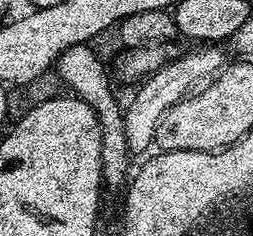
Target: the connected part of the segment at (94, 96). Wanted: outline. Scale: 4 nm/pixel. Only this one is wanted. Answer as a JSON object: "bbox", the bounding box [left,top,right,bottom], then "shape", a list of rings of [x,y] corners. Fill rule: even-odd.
{"bbox":[57,44,133,190],"shape":[[[90,44],[69,47],[60,55],[57,62],[57,70],[59,69],[60,79],[71,88],[68,90],[70,90],[74,96],[79,97],[85,103],[89,103],[89,105],[93,107],[93,111],[99,120],[99,125],[103,129],[103,138],[101,139],[101,175],[103,176],[103,185],[106,186],[106,188],[120,188],[119,190],[122,190],[124,186],[128,184],[129,178],[133,173],[133,165],[131,169],[133,150],[129,147],[129,139],[125,139],[125,127],[123,126],[124,110],[121,108],[121,101],[119,105],[118,99],[115,98],[114,91],[111,90],[112,78],[109,76],[109,73],[109,78],[107,78],[107,73],[103,70],[103,65],[99,62],[98,55],[95,54],[91,48],[92,46]]]}

